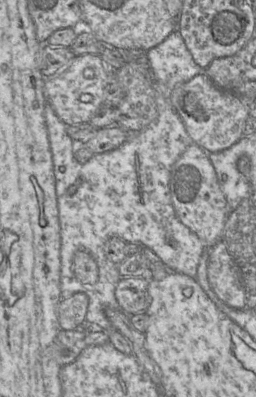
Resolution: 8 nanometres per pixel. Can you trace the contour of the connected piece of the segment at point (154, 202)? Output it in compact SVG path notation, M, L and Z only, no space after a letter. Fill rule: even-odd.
M178 29L174 30L163 42L145 52L152 72L154 89L157 93L157 118L142 131L129 135L129 138L118 148L104 153L94 154L86 163L81 164L74 157L76 144L67 133L67 125L56 115L49 103L44 107L44 118L48 130L52 160L54 166L56 195L59 210L61 235L61 272L60 290L62 299L83 292L88 296L86 323L91 328L110 331L114 329L108 320L106 308L120 309L115 297L115 290L121 275L118 265L105 254L106 241L117 236L125 242L134 242L150 248L167 266L169 271L178 272L196 278L197 269L205 246L198 236L186 227L177 217L170 191L171 169L178 158L190 146L192 140L185 125L172 106L169 96L177 85L191 80L202 73L202 69L193 59ZM79 250L88 251L98 266L98 280L93 285L82 284L74 273L74 255Z

